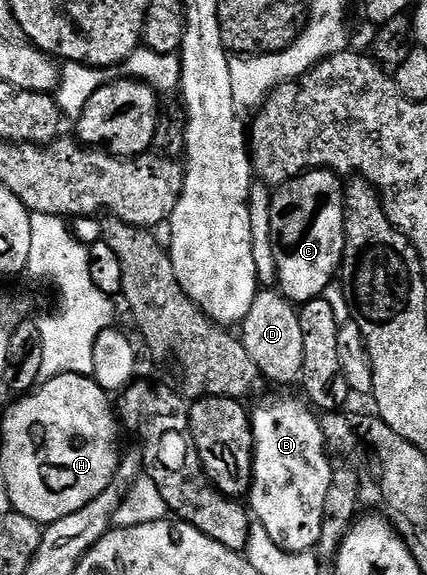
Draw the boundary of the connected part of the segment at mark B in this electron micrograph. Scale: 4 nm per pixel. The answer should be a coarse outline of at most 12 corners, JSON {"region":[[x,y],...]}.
{"region":[[301,398],[251,410],[246,504],[288,553],[320,544],[334,465]]}

